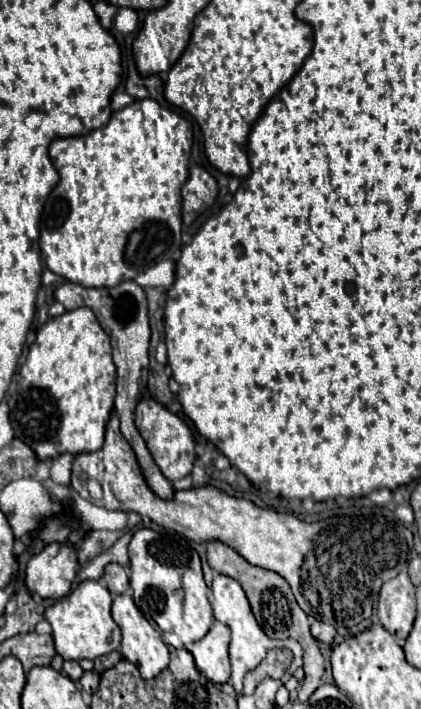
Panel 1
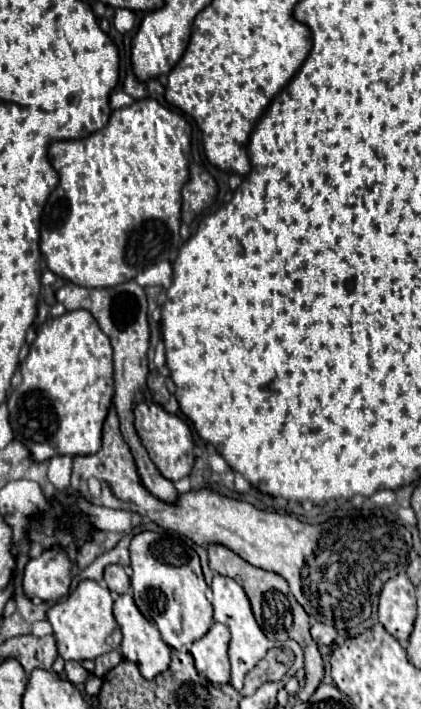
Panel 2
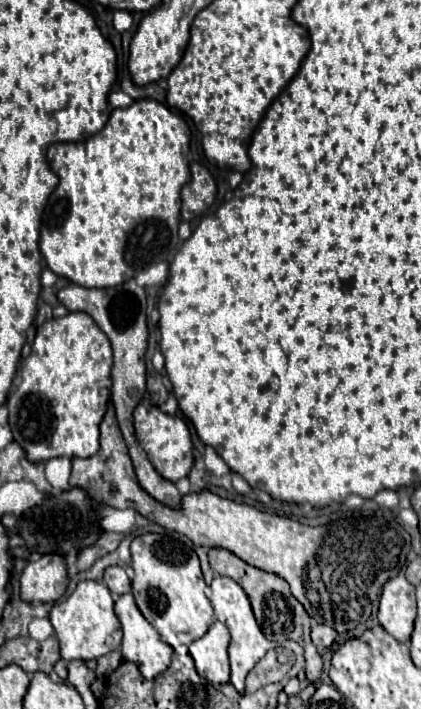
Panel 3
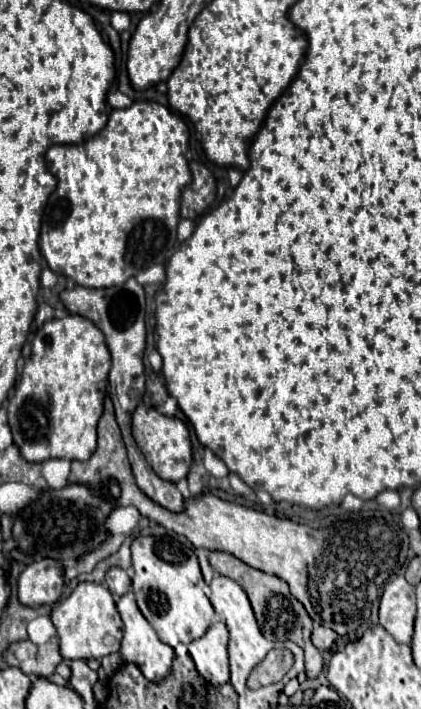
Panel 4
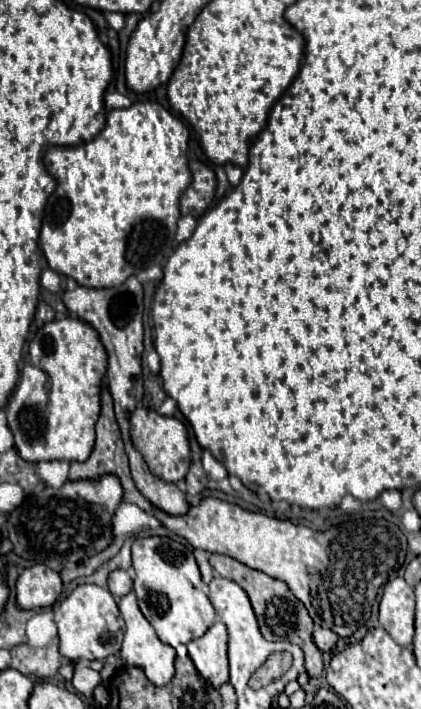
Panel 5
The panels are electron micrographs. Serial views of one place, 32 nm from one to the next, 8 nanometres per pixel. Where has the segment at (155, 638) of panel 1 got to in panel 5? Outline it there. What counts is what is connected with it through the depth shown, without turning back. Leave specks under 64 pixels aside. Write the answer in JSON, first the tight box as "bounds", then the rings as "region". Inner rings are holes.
{"bounds":[118,592,176,686],"region":[[[130,592],[126,594],[124,598],[120,598],[118,602],[120,606],[120,612],[124,616],[124,622],[126,622],[126,636],[124,636],[124,642],[122,642],[122,650],[120,650],[120,658],[122,658],[122,664],[124,666],[136,666],[140,668],[148,680],[154,684],[154,686],[164,686],[172,680],[174,676],[174,660],[176,660],[176,650],[164,642],[158,640],[154,628],[148,624],[148,620],[142,616],[138,604],[136,604],[136,594]]]}

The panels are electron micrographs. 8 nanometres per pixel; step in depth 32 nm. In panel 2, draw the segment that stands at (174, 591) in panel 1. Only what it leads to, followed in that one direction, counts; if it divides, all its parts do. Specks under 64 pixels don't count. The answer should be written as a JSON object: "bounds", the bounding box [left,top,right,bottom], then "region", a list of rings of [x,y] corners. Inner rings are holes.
{"bounds":[130,532,214,646],"region":[[[140,532],[130,544],[132,558],[132,592],[136,606],[158,630],[162,640],[172,646],[188,646],[200,640],[214,622],[212,604],[206,598],[206,582],[202,576],[198,554],[182,538],[158,532]]]}

